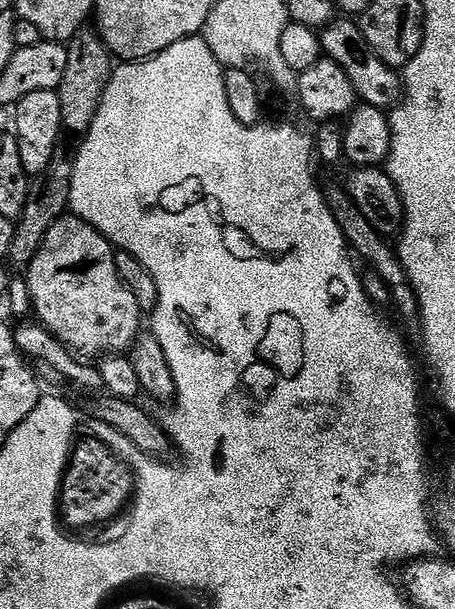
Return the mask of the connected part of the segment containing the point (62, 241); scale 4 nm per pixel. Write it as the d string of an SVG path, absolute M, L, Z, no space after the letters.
M75 217L59 219L50 233L46 233L46 241L42 241L42 249L38 249L34 261L28 264L26 278L35 318L77 356L107 357L127 352L136 336L141 334L142 312L138 301L134 301L134 293L130 293L118 273L116 251L106 236L92 228L91 223Z

